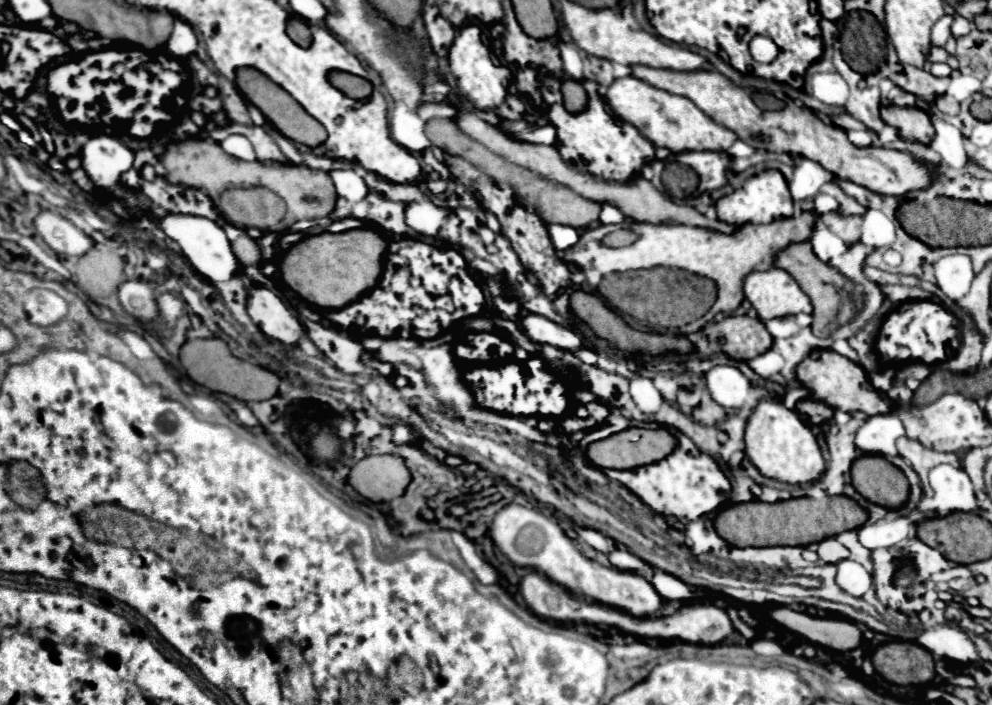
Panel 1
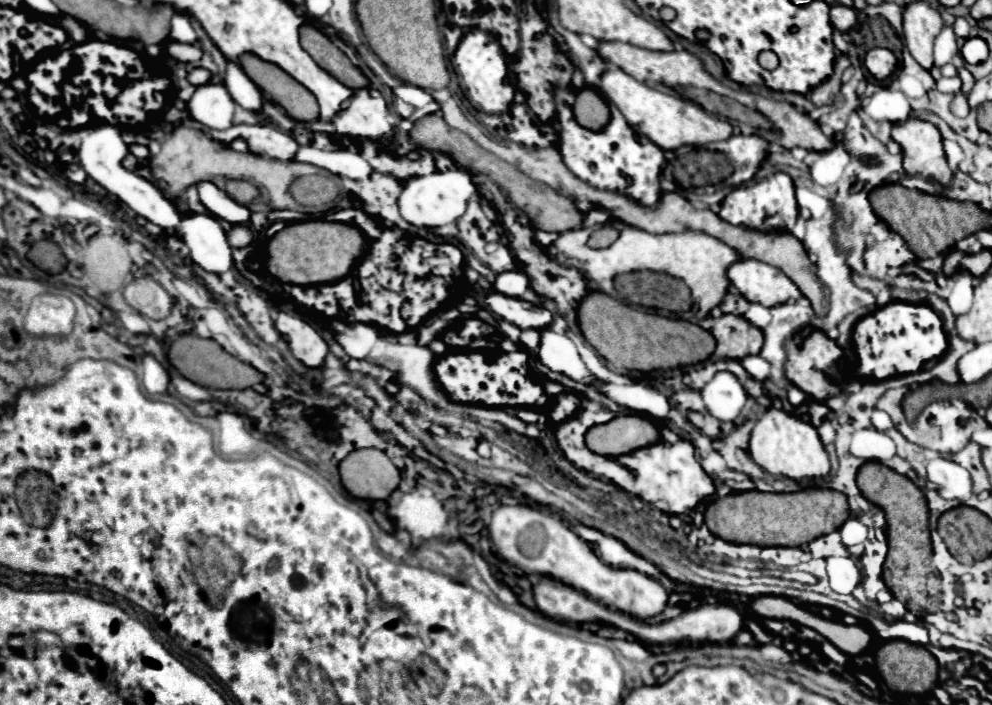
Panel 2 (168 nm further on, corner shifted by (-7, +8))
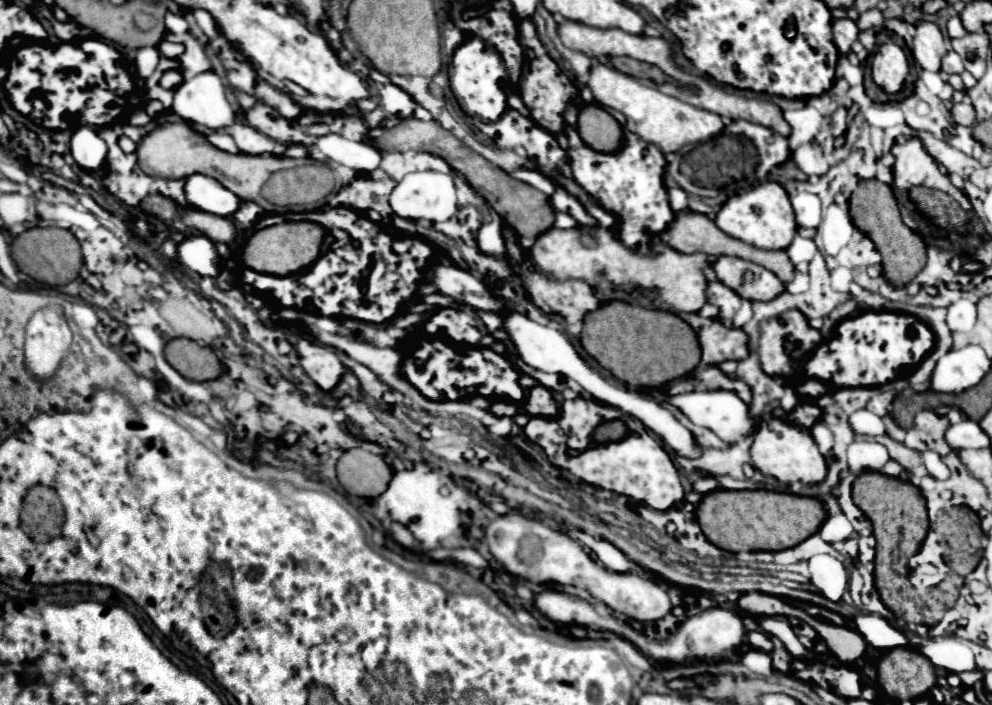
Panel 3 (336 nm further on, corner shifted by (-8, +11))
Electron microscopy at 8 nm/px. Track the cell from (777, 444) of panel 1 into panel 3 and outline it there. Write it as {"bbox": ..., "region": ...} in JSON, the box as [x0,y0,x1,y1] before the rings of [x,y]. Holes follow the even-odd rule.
{"bbox":[752,415,826,485],"region":[[[772,415],[764,417],[762,423],[758,425],[754,433],[754,443],[752,443],[752,465],[768,477],[778,479],[784,485],[790,485],[794,481],[800,481],[804,485],[814,485],[822,483],[826,477],[826,461],[822,453],[818,451],[818,445],[814,443],[810,431],[788,425]]]}

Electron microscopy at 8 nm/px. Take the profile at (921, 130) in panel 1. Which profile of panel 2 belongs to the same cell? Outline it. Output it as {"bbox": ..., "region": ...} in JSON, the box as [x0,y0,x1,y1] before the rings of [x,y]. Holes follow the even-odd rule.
{"bbox":[891,118,953,184],"region":[[[907,118],[905,122],[893,124],[891,138],[901,144],[901,150],[905,154],[903,156],[903,168],[909,176],[921,176],[921,178],[937,180],[939,184],[951,184],[953,170],[947,164],[947,158],[943,152],[943,138],[941,138],[941,132],[937,130],[935,124],[925,122],[921,118]]]}

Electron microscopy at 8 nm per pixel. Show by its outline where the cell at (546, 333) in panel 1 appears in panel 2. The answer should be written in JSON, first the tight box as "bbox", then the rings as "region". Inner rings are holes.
{"bbox":[483,292,553,330],"region":[[[499,292],[487,294],[483,298],[483,304],[499,318],[519,326],[519,328],[535,328],[543,330],[553,322],[553,314],[547,308],[533,306],[531,302],[525,302],[521,298],[511,298]]]}

